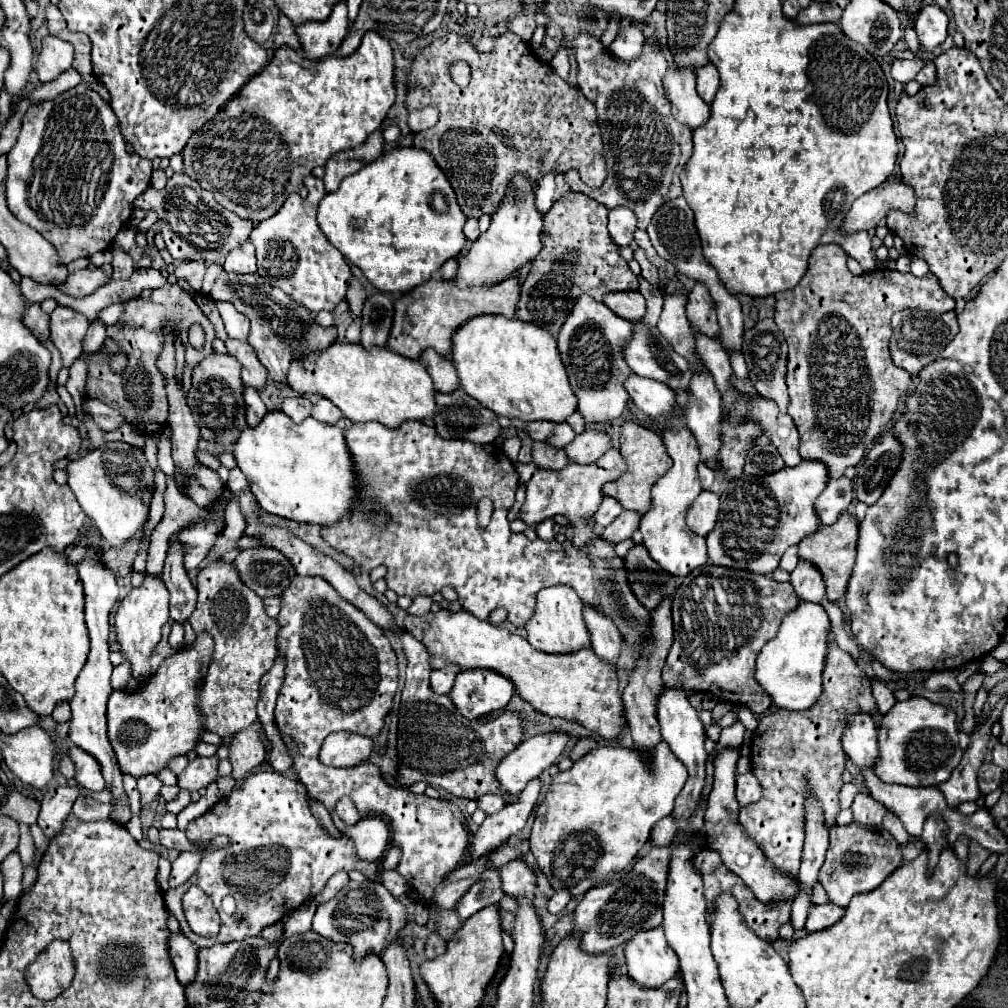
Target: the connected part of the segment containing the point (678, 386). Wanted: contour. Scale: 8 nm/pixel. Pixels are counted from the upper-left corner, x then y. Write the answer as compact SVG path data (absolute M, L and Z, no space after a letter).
M645 320L633 322L633 336L631 336L631 342L627 342L627 346L623 348L623 358L625 358L627 366L639 376L653 378L657 382L665 382L673 390L687 390L687 386L689 386L691 372L689 372L685 358L679 356L673 350L673 346L657 332L657 328L651 328Z

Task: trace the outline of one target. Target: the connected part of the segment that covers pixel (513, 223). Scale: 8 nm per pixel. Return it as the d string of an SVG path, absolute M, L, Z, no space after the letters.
M517 174L507 198L501 202L499 210L491 218L491 226L485 234L481 234L471 248L457 258L459 270L455 276L455 284L463 286L495 286L515 272L519 272L527 262L531 262L541 250L541 226L543 216L535 208L535 190L525 174Z

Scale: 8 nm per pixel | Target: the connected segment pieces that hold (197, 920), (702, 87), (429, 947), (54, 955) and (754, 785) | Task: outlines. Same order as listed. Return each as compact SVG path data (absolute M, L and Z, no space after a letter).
M192 886L183 896L183 912L189 928L199 936L215 936L219 932L219 912L199 887Z
M709 62L709 66L703 66L703 70L697 70L697 94L709 104L715 98L717 88L719 88L719 72Z
M433 932L433 934L429 934L427 944L425 944L425 956L427 958L437 958L445 952L445 946L447 946L447 942L437 932Z
M55 940L47 950L39 952L39 958L25 970L25 982L39 1000L57 998L75 976L75 964L71 958L69 942Z
M751 772L737 776L735 788L737 788L737 802L739 802L739 806L753 804L753 802L757 802L759 796L761 796L761 786L759 786L757 778L755 778Z

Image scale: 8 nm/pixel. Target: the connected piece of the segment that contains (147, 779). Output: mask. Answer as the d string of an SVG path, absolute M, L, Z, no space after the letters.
M147 774L143 778L137 778L137 786L141 792L141 806L149 806L159 796L159 790L163 784L155 774Z

